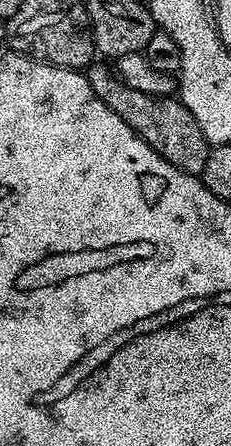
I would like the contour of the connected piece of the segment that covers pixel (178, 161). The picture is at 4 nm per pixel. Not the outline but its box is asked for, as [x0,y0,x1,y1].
[86,63,210,174]

